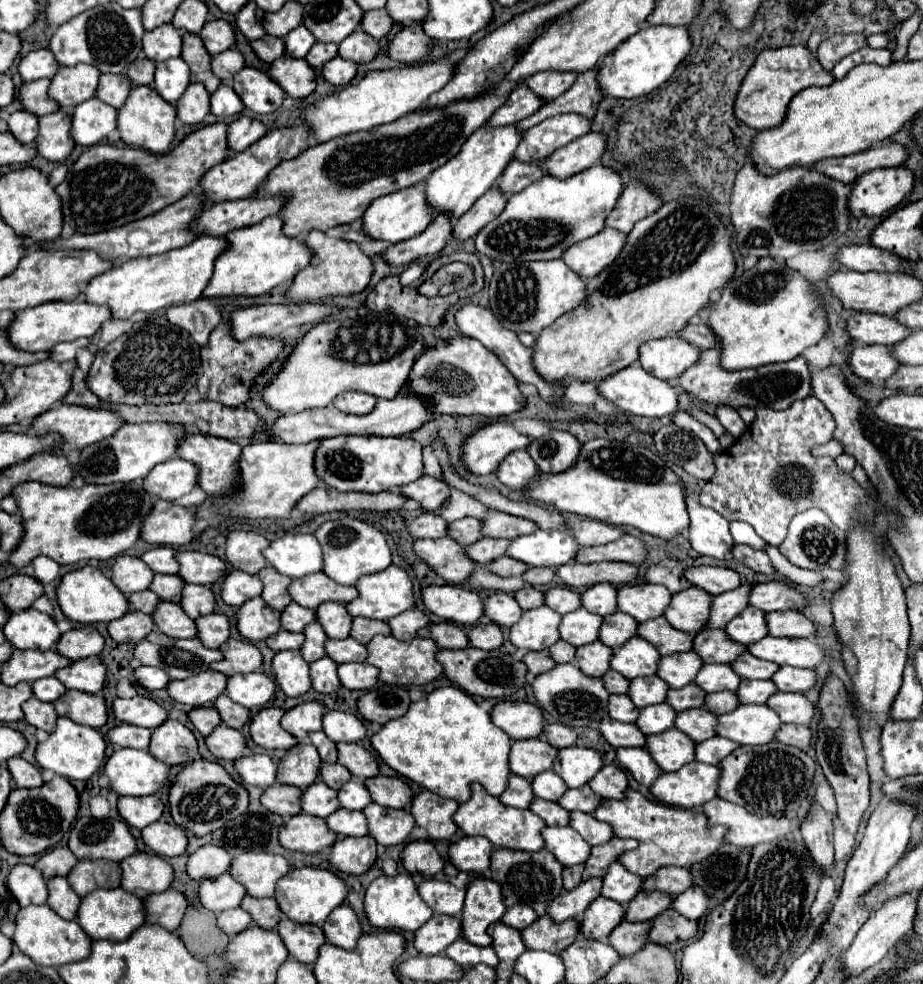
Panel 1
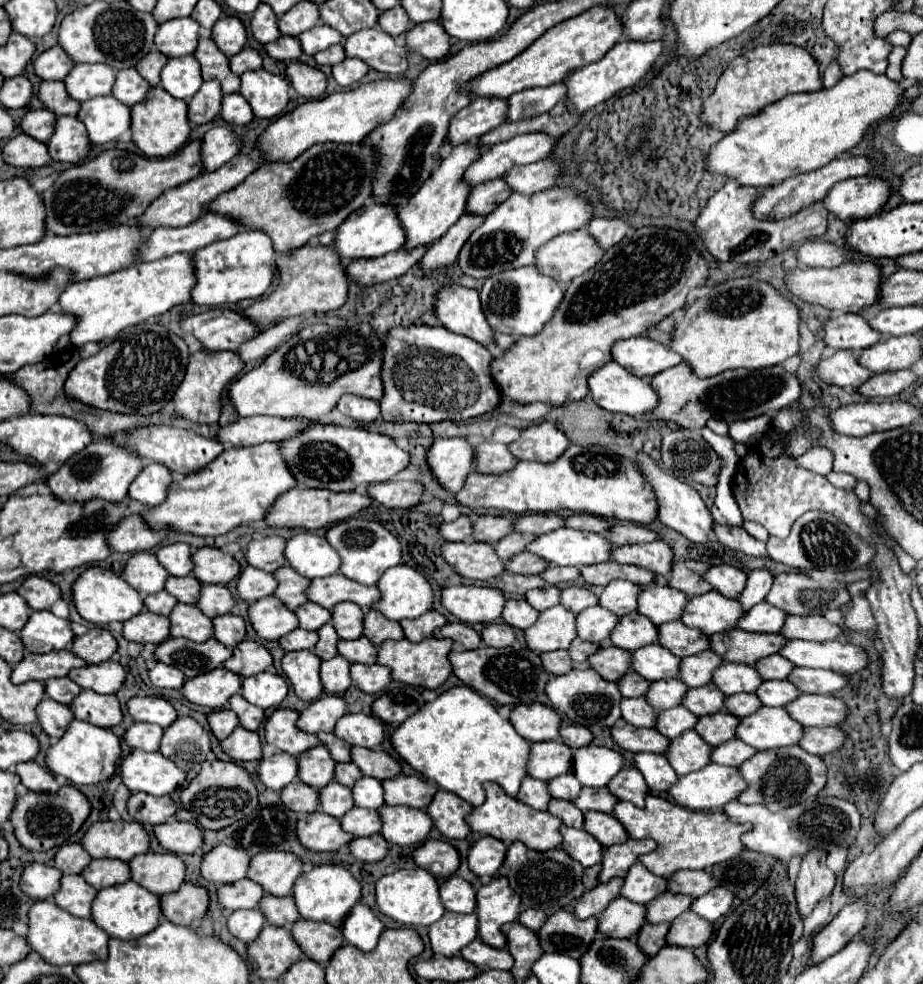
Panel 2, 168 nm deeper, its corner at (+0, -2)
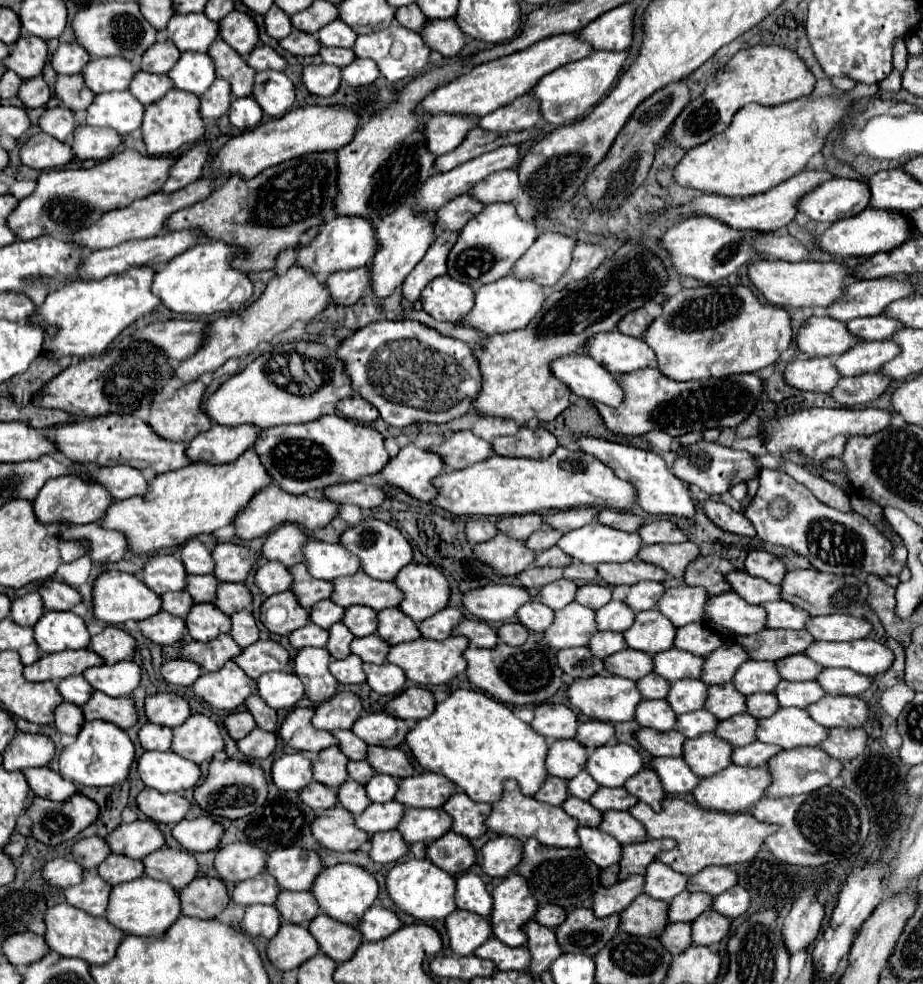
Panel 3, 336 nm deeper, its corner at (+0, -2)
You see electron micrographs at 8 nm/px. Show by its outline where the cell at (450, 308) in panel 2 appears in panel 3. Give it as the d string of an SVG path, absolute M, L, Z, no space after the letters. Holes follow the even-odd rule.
M448 274L432 280L420 294L422 308L440 322L458 322L472 308L472 298L472 288L448 278Z

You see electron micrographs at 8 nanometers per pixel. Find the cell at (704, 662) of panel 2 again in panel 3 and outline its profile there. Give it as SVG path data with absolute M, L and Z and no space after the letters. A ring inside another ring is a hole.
M740 644L722 646L720 650L714 650L704 664L704 678L702 680L730 680L734 678L740 664L750 660L750 654Z

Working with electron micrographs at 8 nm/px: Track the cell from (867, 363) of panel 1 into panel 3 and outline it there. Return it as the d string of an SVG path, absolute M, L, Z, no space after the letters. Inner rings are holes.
M794 358L784 370L784 382L798 390L828 392L840 380L832 358Z

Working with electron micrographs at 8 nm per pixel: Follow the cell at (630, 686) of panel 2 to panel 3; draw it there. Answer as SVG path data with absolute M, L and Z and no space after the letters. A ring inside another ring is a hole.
M648 674L642 680L636 682L640 686L640 692L644 694L644 698L666 698L668 690L670 690L670 682L664 680L658 674Z

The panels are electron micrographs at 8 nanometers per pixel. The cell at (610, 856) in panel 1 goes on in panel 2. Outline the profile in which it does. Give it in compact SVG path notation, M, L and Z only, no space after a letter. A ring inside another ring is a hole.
M628 838L622 844L606 846L602 854L602 870L598 874L600 882L608 882L610 878L622 876L628 872L628 866L632 866L638 858L638 854L648 854L656 848L656 842L652 840L632 840Z

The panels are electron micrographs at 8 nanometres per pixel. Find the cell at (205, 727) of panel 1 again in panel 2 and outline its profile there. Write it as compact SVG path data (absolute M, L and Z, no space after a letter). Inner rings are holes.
M216 710L208 714L208 726L218 740L224 740L238 726L238 718L230 710Z

